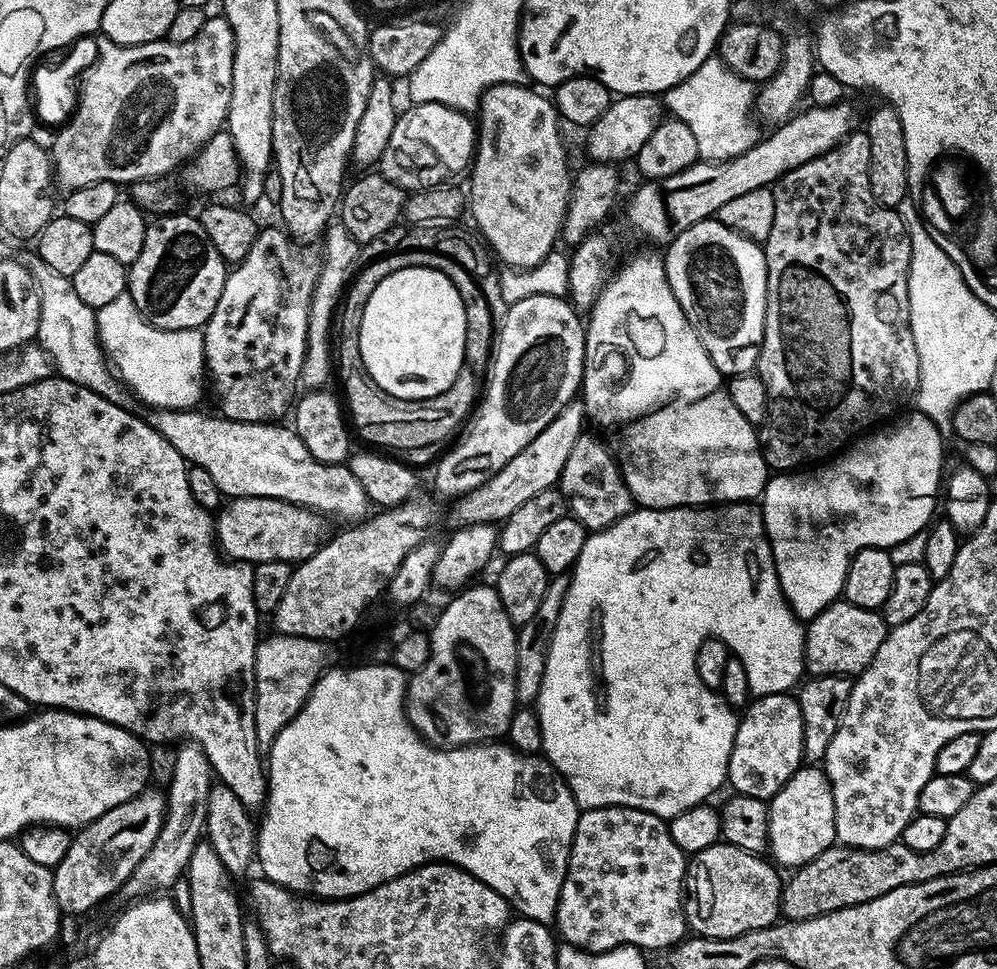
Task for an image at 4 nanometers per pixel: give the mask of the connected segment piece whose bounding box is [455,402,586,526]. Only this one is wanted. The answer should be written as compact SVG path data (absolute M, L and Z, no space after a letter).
M583 403L567 404L558 414L558 418L554 418L554 422L550 422L550 426L546 426L546 430L542 430L542 434L538 434L534 442L530 442L521 452L514 454L514 458L510 458L510 462L506 462L506 466L502 466L498 474L494 474L482 486L470 490L455 501L455 523L463 526L502 522L510 518L510 514L514 514L518 506L534 498L534 494L542 494L542 490L547 488L556 488L560 483L562 466L566 466L566 458L570 458L570 449L573 448L574 442L578 442L580 433L585 431L585 428L586 413Z

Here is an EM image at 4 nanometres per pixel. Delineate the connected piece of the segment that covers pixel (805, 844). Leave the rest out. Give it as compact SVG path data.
M800 767L788 779L786 786L782 786L782 790L778 790L778 794L772 797L768 804L768 848L770 853L772 852L771 859L777 865L785 864L788 870L795 870L810 863L814 858L818 858L818 854L822 854L822 850L833 847L837 843L835 813L834 794L823 767Z

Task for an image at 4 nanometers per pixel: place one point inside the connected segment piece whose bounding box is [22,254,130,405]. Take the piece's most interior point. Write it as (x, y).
(67, 331)

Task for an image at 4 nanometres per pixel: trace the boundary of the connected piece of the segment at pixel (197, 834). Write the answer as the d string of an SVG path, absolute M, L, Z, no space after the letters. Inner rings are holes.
M191 742L181 743L176 748L174 778L166 786L162 830L154 846L150 846L150 854L146 854L146 858L138 862L134 874L130 874L127 882L120 887L119 899L135 902L153 894L167 893L187 873L190 854L194 854L194 846L201 844L208 826L208 803L213 783L212 761L204 753L204 747Z

